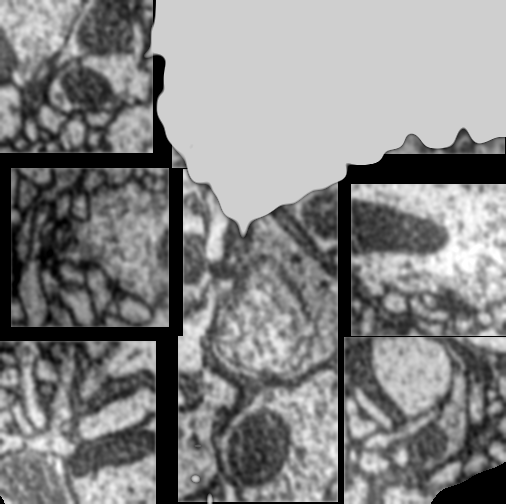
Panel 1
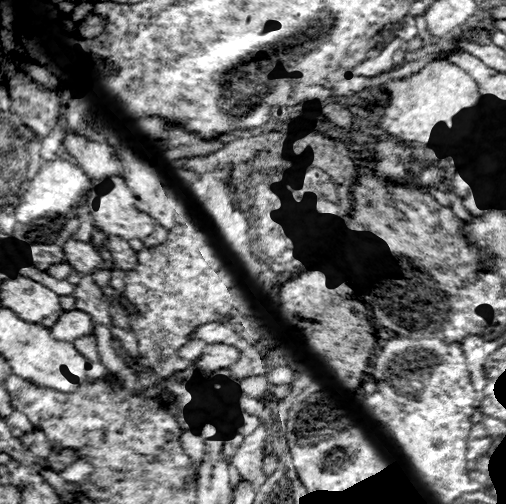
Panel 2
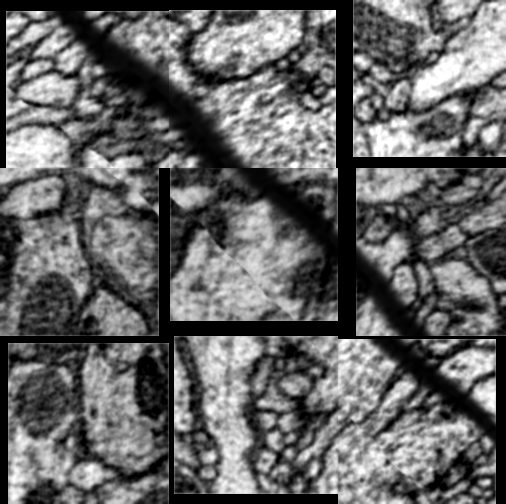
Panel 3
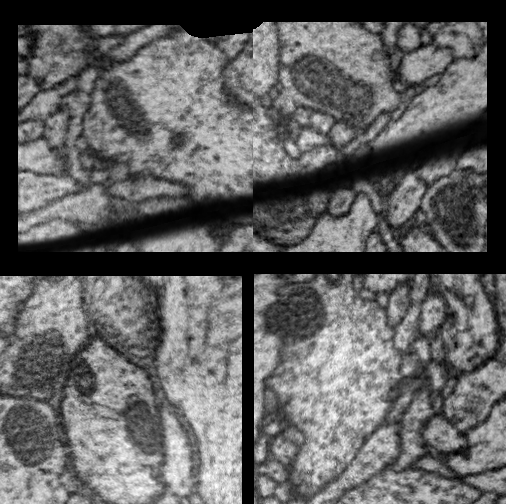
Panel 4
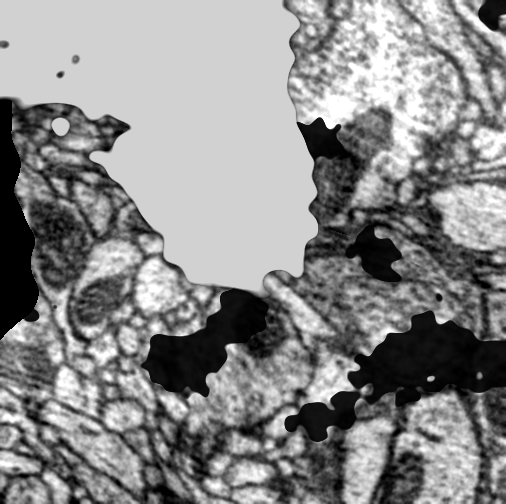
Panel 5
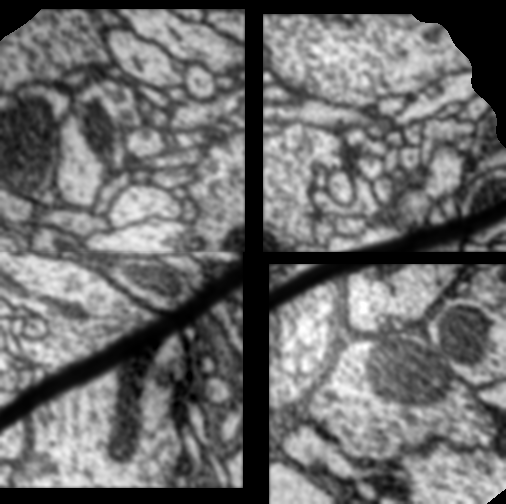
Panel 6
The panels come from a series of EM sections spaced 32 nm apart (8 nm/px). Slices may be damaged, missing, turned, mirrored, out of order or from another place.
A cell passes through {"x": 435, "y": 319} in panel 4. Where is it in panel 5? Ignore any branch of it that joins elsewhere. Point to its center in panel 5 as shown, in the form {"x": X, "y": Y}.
{"x": 129, "y": 340}

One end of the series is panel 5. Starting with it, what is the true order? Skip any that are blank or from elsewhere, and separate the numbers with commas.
5, 1, 2, 6, 3, 4

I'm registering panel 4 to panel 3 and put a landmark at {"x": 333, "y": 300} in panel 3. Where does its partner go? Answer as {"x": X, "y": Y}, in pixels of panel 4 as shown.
{"x": 305, "y": 339}

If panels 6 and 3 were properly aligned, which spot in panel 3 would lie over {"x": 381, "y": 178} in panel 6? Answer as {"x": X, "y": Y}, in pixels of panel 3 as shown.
{"x": 272, "y": 426}

